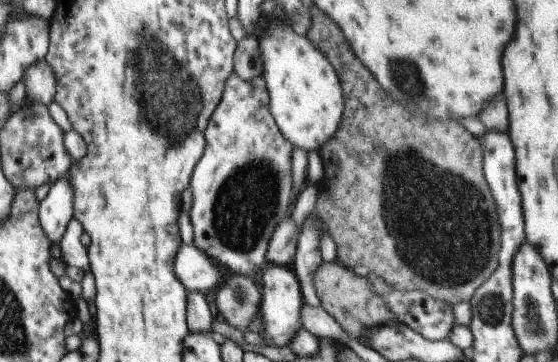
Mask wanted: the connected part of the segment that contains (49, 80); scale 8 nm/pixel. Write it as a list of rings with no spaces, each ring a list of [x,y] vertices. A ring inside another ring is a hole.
[[[45,60],[29,67],[22,78],[26,97],[29,97],[33,104],[41,103],[47,106],[54,101],[57,91],[57,77],[55,77],[53,69],[45,63]]]

